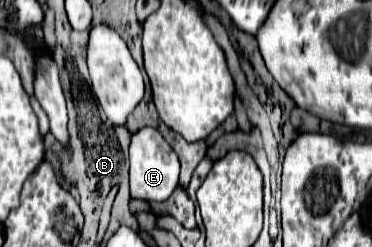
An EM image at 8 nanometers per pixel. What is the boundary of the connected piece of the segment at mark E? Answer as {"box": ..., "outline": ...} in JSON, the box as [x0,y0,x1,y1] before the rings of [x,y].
{"box":[129,128,179,202],"outline":[[[143,128],[133,134],[129,146],[129,160],[131,160],[131,170],[129,170],[131,198],[147,202],[165,202],[171,196],[171,192],[177,188],[179,158],[155,128]]]}

